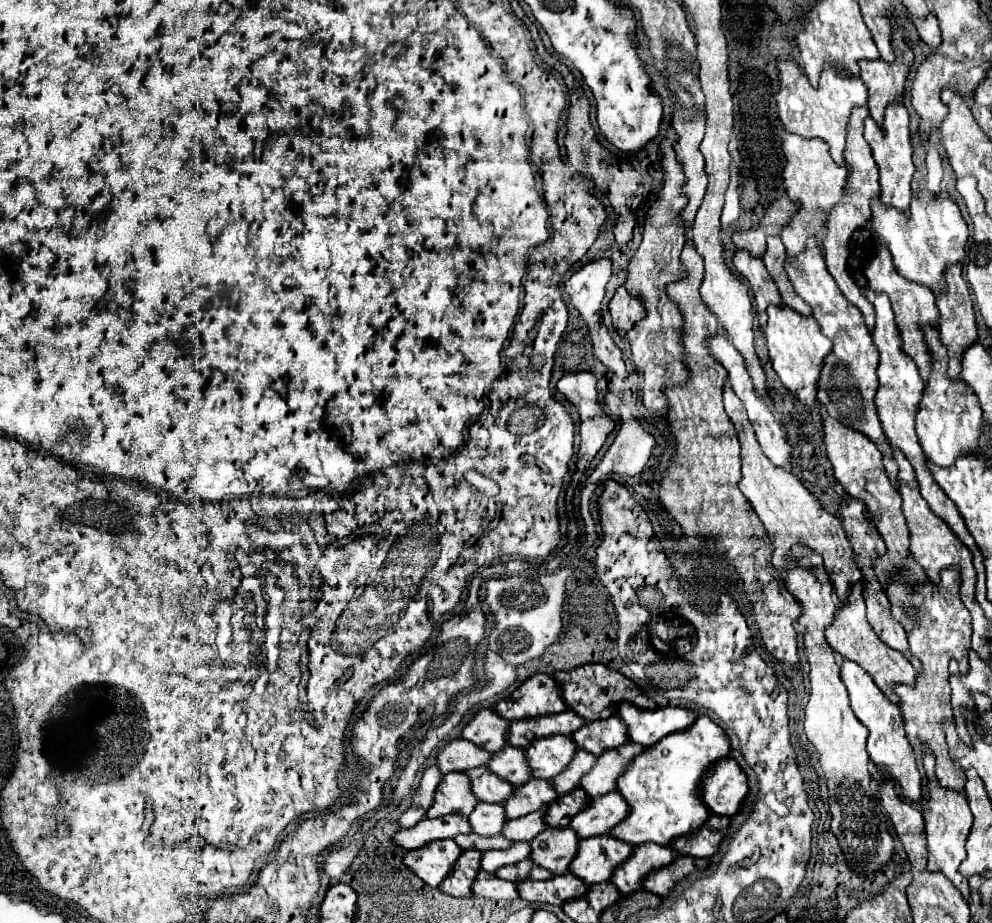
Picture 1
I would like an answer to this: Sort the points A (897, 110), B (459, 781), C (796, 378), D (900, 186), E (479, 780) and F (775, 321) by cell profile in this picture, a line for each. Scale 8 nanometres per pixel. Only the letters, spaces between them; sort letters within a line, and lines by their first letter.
A D
B
C F
E

